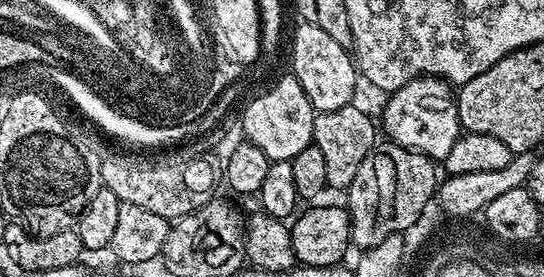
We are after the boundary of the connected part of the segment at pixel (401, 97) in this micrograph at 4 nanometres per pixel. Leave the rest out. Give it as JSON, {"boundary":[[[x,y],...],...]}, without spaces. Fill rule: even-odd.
{"boundary":[[[421,76],[407,82],[407,86],[386,100],[389,101],[381,112],[381,120],[379,118],[380,131],[385,131],[389,135],[386,137],[394,144],[410,148],[412,152],[422,152],[434,162],[444,162],[447,154],[451,154],[451,146],[455,146],[457,137],[463,132],[457,117],[454,89],[438,76]]]}

